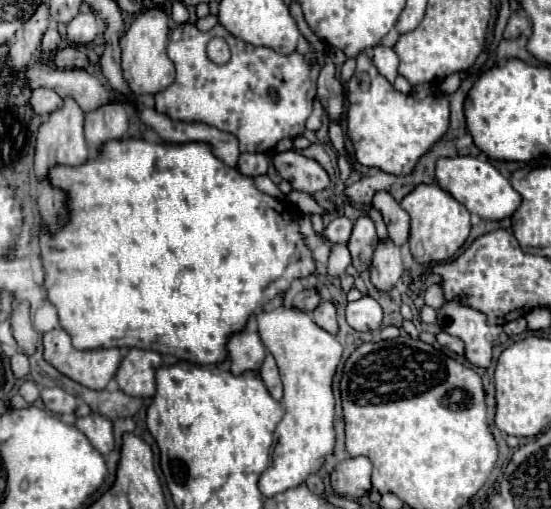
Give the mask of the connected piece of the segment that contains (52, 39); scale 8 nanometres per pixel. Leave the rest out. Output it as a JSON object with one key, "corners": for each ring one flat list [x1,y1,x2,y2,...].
{"corners":[[51,25,51,27,47,29,47,33,43,35,41,51,43,51,43,53,53,53,53,51,57,51,57,47,61,47,61,43,63,43,63,37,61,37,57,25]]}

